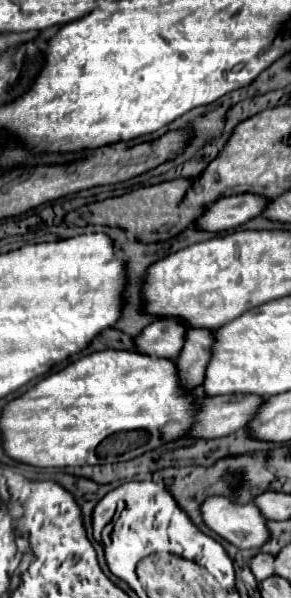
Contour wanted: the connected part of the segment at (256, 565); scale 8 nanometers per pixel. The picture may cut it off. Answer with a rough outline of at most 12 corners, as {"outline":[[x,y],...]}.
{"outline":[[257,554],[251,558],[257,582],[275,574],[275,556]]}

